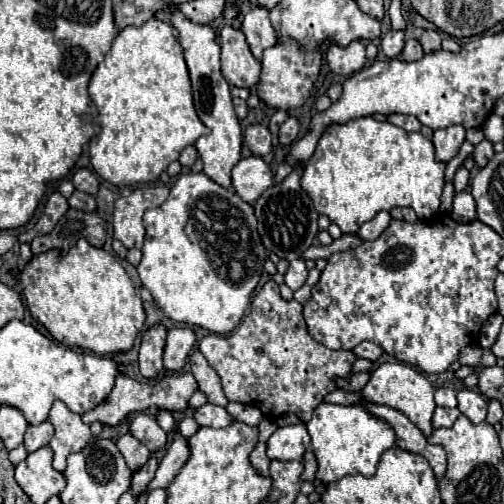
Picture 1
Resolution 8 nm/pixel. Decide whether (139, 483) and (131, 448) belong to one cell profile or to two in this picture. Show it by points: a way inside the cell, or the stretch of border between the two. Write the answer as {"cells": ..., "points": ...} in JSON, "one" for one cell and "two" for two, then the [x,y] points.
{"cells":"two","points":[[134,474],[137,471],[139,471],[139,469],[143,467],[143,465],[146,465],[149,462],[149,459],[151,458],[152,454]]}

